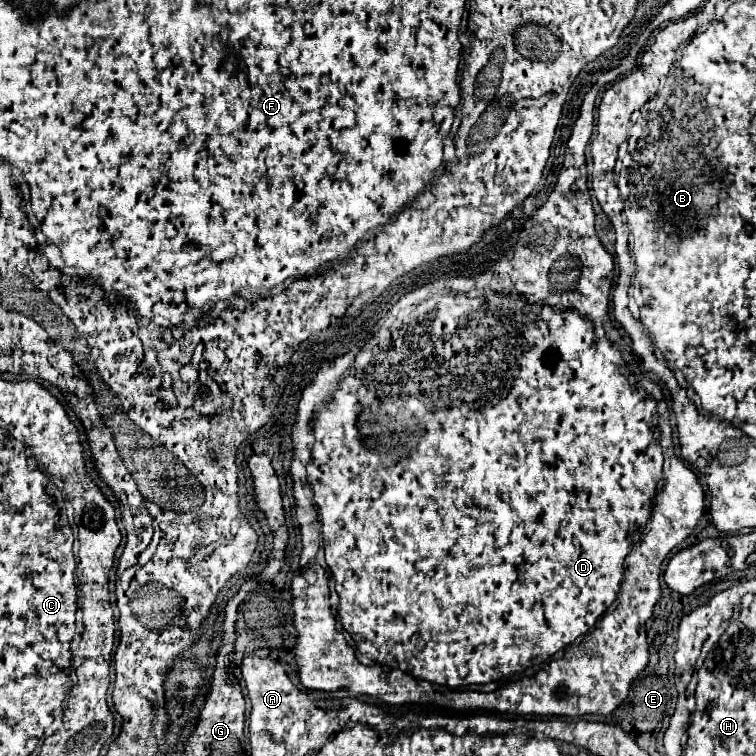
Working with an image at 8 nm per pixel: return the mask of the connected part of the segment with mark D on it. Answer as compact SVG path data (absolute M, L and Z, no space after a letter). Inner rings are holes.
M574 125L574 127L572 127L572 135L566 139L568 143L566 143L564 161L562 161L562 167L560 167L562 173L558 173L556 185L554 185L554 189L550 191L546 203L544 203L542 207L538 207L536 211L534 211L534 209L532 209L532 211L526 211L524 217L512 217L512 213L510 213L510 217L506 217L506 221L504 221L502 225L496 227L496 263L494 263L492 267L488 267L488 271L484 271L484 273L478 277L478 279L482 281L482 285L486 285L484 291L472 291L472 293L466 295L466 297L452 297L452 293L446 293L444 297L436 297L436 301L428 301L428 305L424 305L424 313L420 313L420 305L422 305L422 303L418 303L418 301L402 301L402 299L394 297L394 291L384 289L384 297L372 297L372 281L370 281L370 279L368 279L368 301L366 301L366 299L364 299L364 301L360 299L362 289L358 289L358 313L354 313L354 309L352 309L352 313L346 313L346 315L350 315L350 317L346 317L346 325L356 325L356 327L360 325L360 331L354 331L354 337L364 337L364 339L360 339L358 343L352 345L354 355L356 355L352 367L356 369L356 375L358 375L358 379L362 379L362 381L356 381L356 377L352 377L352 373L346 371L344 385L340 385L340 389L334 393L334 399L330 399L330 401L320 409L318 419L316 419L316 423L314 423L316 441L314 441L314 447L312 447L310 463L306 465L307 483L302 483L302 479L300 479L300 481L294 481L296 515L298 515L300 533L302 533L302 543L304 543L302 553L318 553L320 543L322 543L322 539L324 539L324 545L326 545L326 547L324 547L326 563L328 563L328 567L330 567L330 571L332 571L332 573L328 573L328 571L324 571L324 569L318 569L318 571L316 571L318 579L316 579L316 583L312 583L312 585L304 579L302 571L298 571L298 573L294 575L294 579L292 579L292 597L294 597L292 607L294 607L296 635L298 635L298 643L296 643L294 655L296 655L296 663L298 663L298 671L300 671L300 681L302 681L302 685L304 685L306 689L336 691L336 689L340 689L340 687L346 687L346 689L350 689L352 693L358 693L358 695L370 695L370 697L376 697L376 699L380 699L380 701L384 701L384 703L390 703L390 705L404 705L404 703L430 703L430 705L436 705L436 697L438 697L438 705L440 705L440 707L444 707L444 709L454 709L454 711L494 709L494 711L498 711L498 713L516 713L516 715L564 715L564 717L582 717L582 715L608 715L608 713L612 713L612 711L628 697L628 689L630 689L632 681L634 681L634 679L638 677L638 673L646 667L646 663L648 663L648 643L646 643L646 627L644 627L644 623L646 623L646 619L652 615L652 609L654 609L656 601L660 599L660 581L658 581L660 567L662 567L662 561L666 559L666 555L668 555L678 543L682 543L682 541L692 533L692 529L696 527L698 519L702 517L702 511L704 511L704 491L702 491L702 485L700 485L700 481L698 481L698 475L696 475L692 469L688 469L688 467L674 455L672 429L670 429L668 419L664 419L664 417L660 417L660 441L656 439L656 427L658 427L656 401L654 401L642 387L638 387L638 381L636 381L634 373L628 369L628 365L626 365L622 353L620 353L618 349L614 349L614 347L610 345L610 341L606 339L606 337L610 337L612 341L618 341L618 339L616 339L616 329L612 327L612 321L610 321L610 317L608 317L608 301L610 301L608 297L610 297L610 287L612 287L612 279L614 279L614 273L612 273L612 271L614 271L614 259L612 259L612 255L604 249L604 245L600 243L600 239L596 237L596 231L594 231L594 209L592 209L592 201L590 201L590 193L588 193L588 185L586 185L586 163L584 163L584 149L586 149L586 145L588 145L590 135L592 135L592 125ZM492 305L496 305L496 313L486 313L486 309L490 311ZM420 333L424 333L424 341L428 341L428 345L422 345L422 343L420 343ZM448 337L456 337L456 347L430 347L432 341L440 341L440 345L448 345ZM362 383L364 383L366 387L372 387L372 405L368 405L368 425L366 425L366 431L364 431L364 421L362 421ZM664 459L666 459L666 467L668 467L668 477L664 479L664 485L662 485L662 487L658 489L658 493L656 493L658 479L662 477L662 461L664 461ZM640 529L642 529L642 541L640 541L640 547L638 547L638 551L630 551L630 549L632 549L632 543L640 539ZM616 595L618 595L618 605L616 605L616 609L614 609L610 615L604 615L604 611L612 605L612 601L616 599ZM336 615L338 615L338 619L342 621L342 627L354 637L356 649L360 649L360 653L368 655L372 661L382 663L384 667L390 667L390 669L384 669L384 667L380 667L380 665L362 665L362 663L356 659L356 655L352 653L352 647L346 643L342 631L338 629ZM570 643L574 643L572 651L564 651L564 655L562 655L560 659L556 659L554 663L548 663L546 669L536 671L532 677L520 677L520 679L508 681L508 683L500 685L496 691L490 691L490 693L470 691L470 689L458 689L458 687L466 687L466 685L474 685L474 683L490 683L490 681L500 681L500 679L508 679L508 677L520 675L520 673L524 673L524 671L530 669L530 667L536 667L536 665L546 663L554 653L558 653L560 649L564 649L564 647L570 645ZM408 673L412 673L416 679L426 679L426 681L430 681L430 683L446 685L446 687L452 687L452 689L448 689L448 691L444 691L444 693L436 693L436 691L432 691L430 685L428 685L428 689L426 689L426 685L424 685L422 681L416 681L416 679L414 679L412 675L408 675Z

